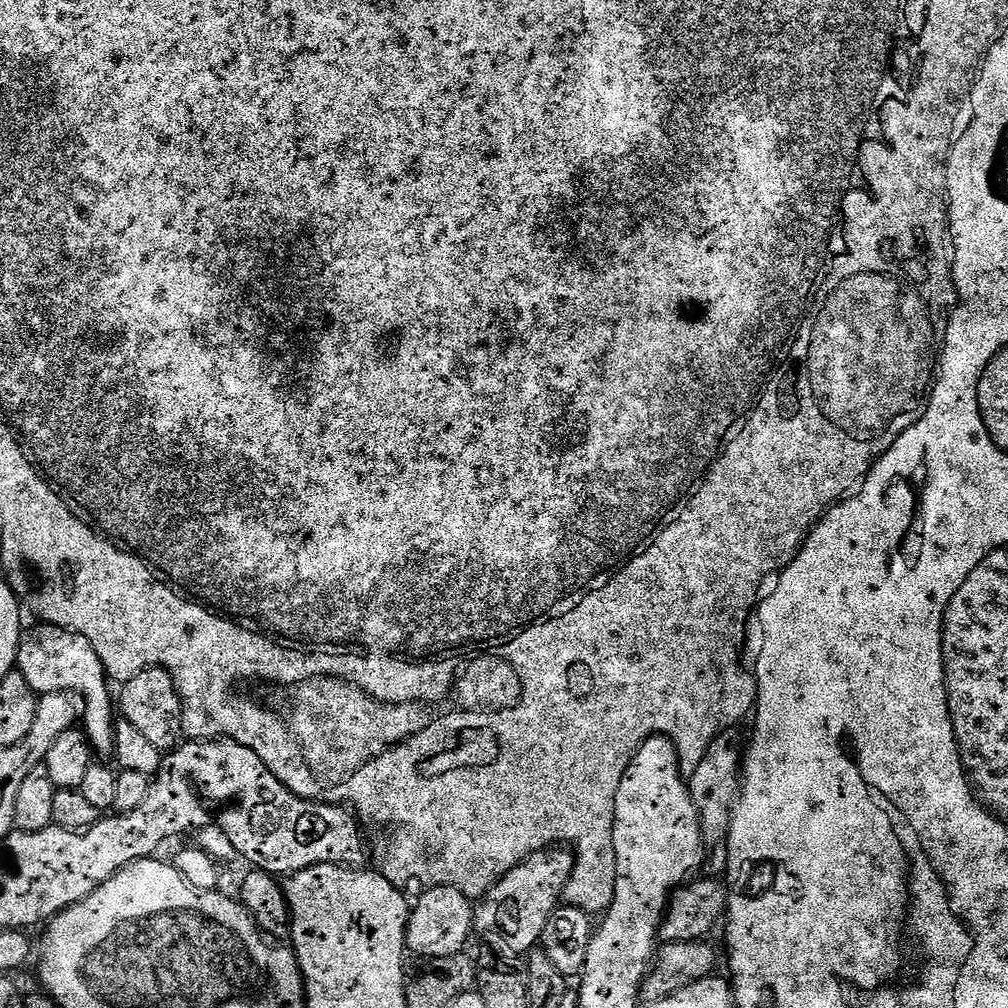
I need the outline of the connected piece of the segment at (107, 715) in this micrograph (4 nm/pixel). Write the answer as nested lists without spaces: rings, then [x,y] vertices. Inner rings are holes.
[[[37,624],[20,635],[19,654],[16,656],[17,671],[21,672],[26,682],[30,683],[37,695],[70,692],[79,694],[84,700],[82,727],[92,744],[95,753],[108,755],[114,750],[116,710],[114,696],[110,694],[111,685],[107,672],[98,658],[90,640],[80,632],[66,631],[52,624]]]

